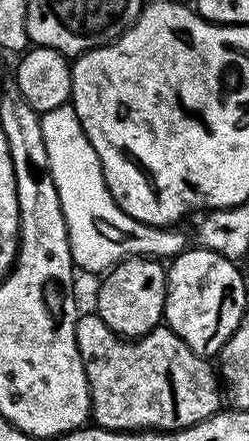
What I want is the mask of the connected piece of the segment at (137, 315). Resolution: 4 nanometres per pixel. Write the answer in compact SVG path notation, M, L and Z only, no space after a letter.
M134 256L117 263L100 279L95 313L116 334L130 340L141 338L162 325L165 316L167 270L160 261Z

